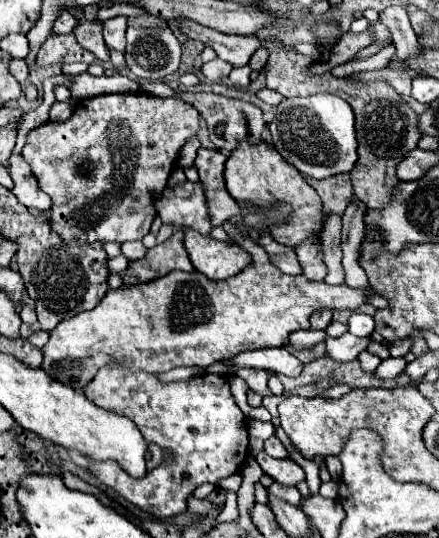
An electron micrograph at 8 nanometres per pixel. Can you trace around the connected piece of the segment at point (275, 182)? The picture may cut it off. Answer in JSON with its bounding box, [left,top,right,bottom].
[225,142,321,248]

